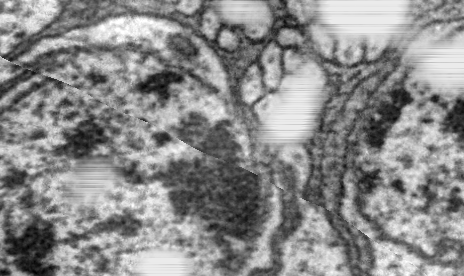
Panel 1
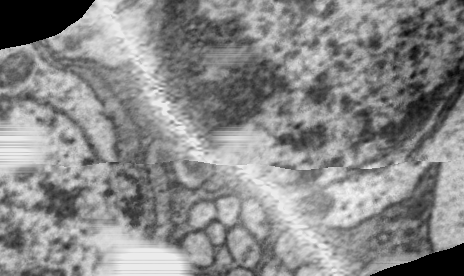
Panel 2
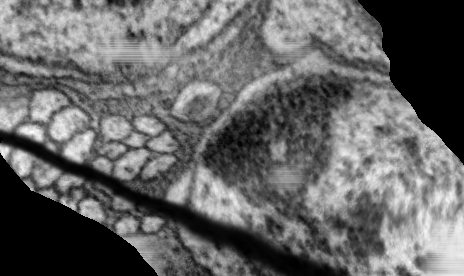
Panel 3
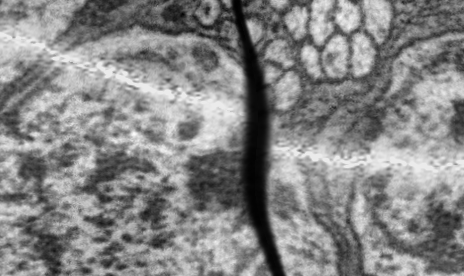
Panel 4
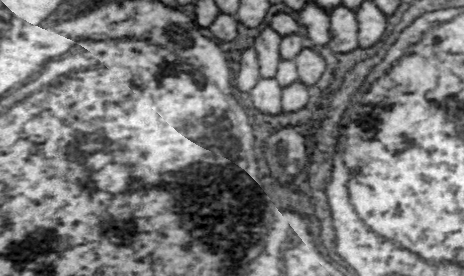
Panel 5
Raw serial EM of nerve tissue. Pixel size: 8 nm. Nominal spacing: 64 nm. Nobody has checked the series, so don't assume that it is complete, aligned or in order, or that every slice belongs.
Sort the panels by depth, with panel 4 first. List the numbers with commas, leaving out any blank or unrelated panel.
4, 1, 5, 3, 2

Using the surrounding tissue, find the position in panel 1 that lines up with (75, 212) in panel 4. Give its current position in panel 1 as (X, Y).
(57, 219)

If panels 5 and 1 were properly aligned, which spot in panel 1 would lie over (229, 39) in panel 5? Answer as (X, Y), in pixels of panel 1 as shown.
(233, 45)

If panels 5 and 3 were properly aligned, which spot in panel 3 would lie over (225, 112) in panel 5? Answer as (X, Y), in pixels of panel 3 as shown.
(209, 160)

